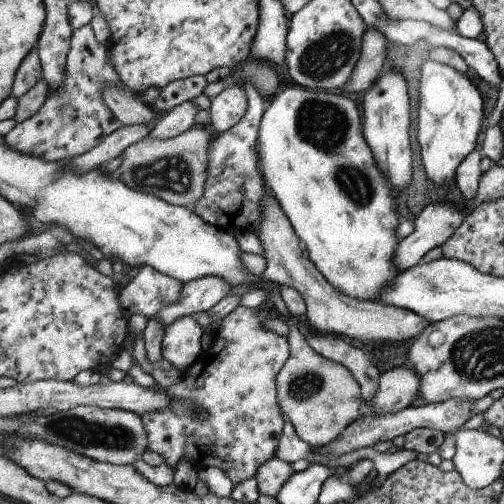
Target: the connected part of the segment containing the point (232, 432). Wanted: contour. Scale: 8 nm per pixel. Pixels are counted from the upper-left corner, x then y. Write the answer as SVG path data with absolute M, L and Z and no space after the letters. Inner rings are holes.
M240 305L232 310L221 320L220 336L216 337L214 344L203 349L199 359L183 372L180 382L172 386L162 387L156 383L152 375L146 374L134 359L134 364L126 372L130 380L138 386L160 390L170 396L168 408L140 414L148 438L148 450L160 454L170 468L176 468L180 460L188 460L195 469L216 466L232 480L235 487L248 478L254 478L256 468L274 459L278 440L282 436L282 416L278 412L279 400L276 400L276 376L278 372L282 372L280 368L286 366L292 348L286 336L278 336L270 330L264 330L262 320L266 316L277 317L270 308L249 308ZM200 408L206 410L208 418L200 418Z

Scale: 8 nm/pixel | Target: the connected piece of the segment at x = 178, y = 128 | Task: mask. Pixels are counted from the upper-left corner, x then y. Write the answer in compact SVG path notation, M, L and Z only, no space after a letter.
M192 100L175 106L159 119L146 137L154 138L154 140L171 139L178 134L192 130L192 128L198 126L195 118L199 109L200 106Z

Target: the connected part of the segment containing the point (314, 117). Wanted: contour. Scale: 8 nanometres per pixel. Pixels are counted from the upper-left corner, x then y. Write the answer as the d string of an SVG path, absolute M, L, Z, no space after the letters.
M293 84L281 88L267 99L268 106L260 121L258 140L268 188L274 190L278 204L282 204L294 232L306 244L310 260L324 274L324 278L344 294L364 300L366 294L374 294L380 284L386 284L392 276L396 276L398 270L392 268L392 252L398 238L394 236L396 202L390 194L390 186L384 184L386 176L382 176L374 166L376 158L372 160L367 138L362 136L358 106L344 94L310 90Z

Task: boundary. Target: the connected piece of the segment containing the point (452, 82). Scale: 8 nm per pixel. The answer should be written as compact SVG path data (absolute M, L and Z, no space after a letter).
M432 57L424 59L419 86L417 138L421 146L424 170L430 180L434 180L434 186L452 188L456 182L458 166L478 144L482 96L466 74L460 74L456 68L436 62Z

